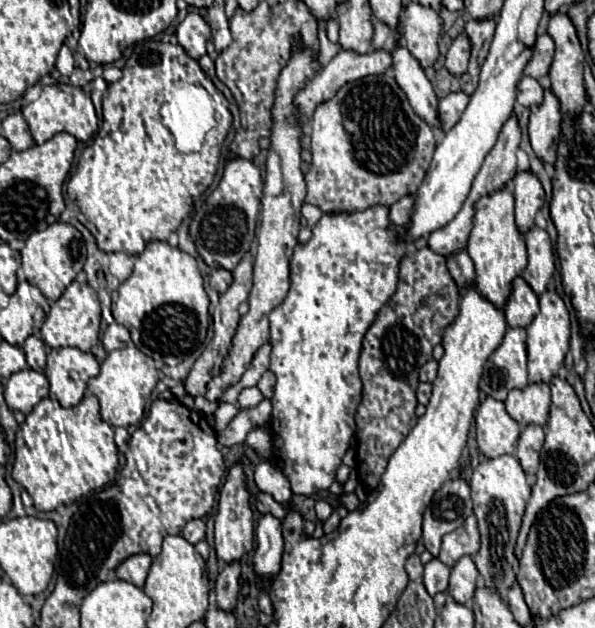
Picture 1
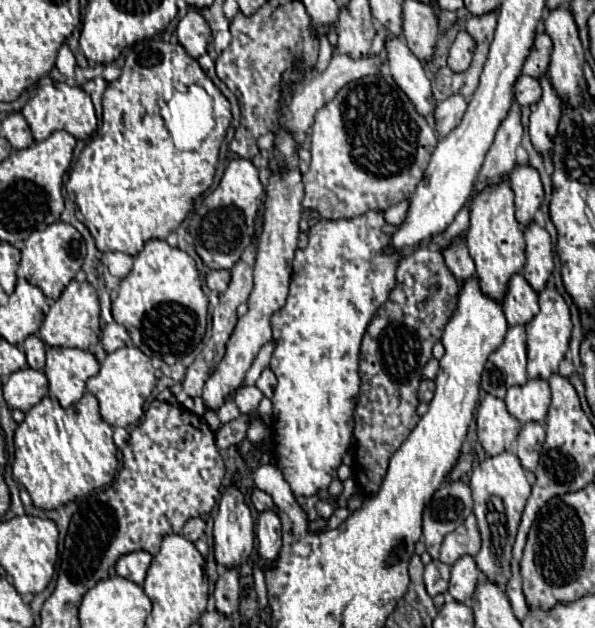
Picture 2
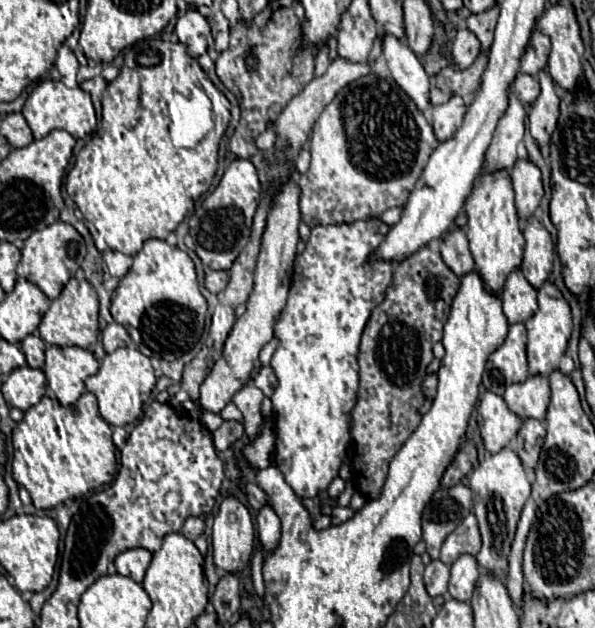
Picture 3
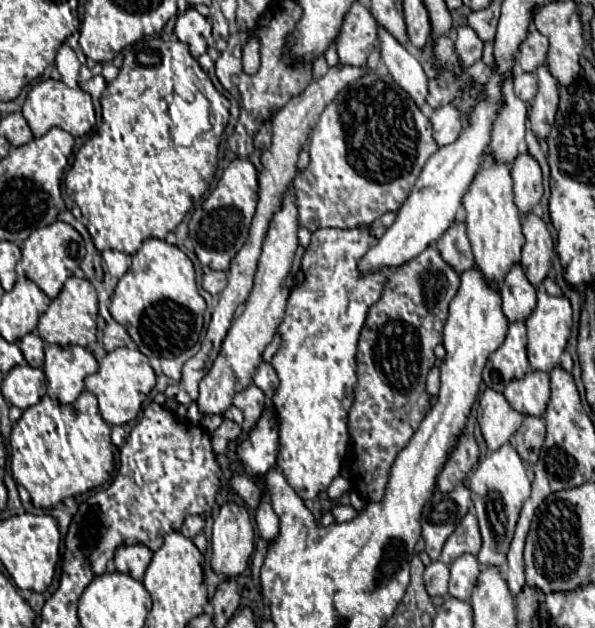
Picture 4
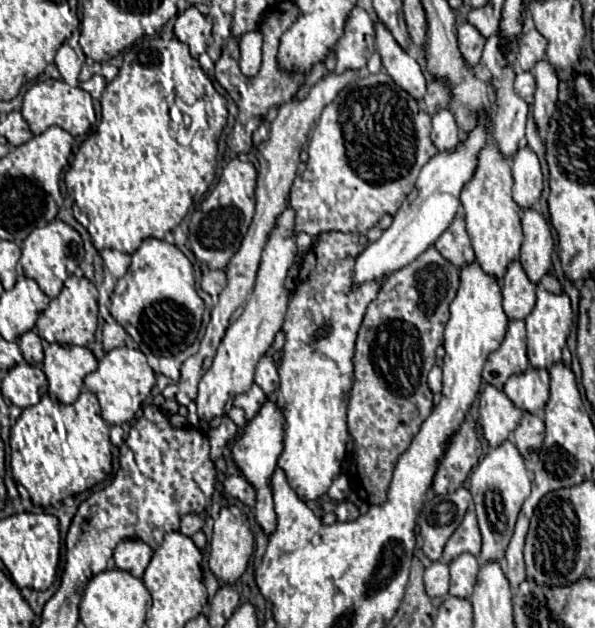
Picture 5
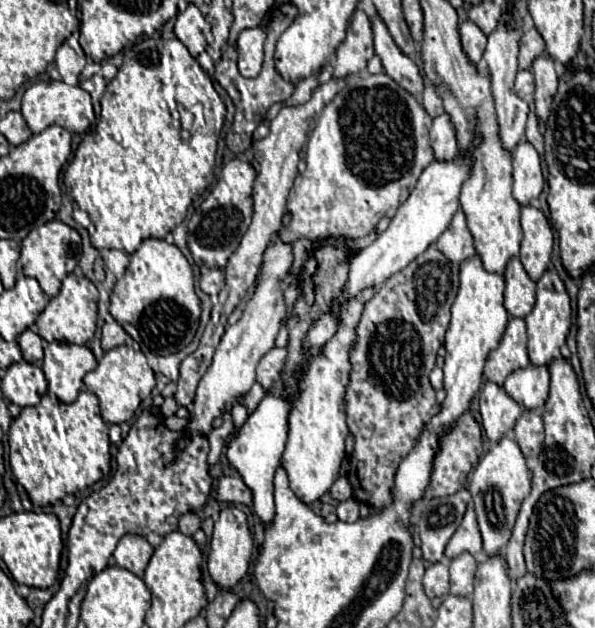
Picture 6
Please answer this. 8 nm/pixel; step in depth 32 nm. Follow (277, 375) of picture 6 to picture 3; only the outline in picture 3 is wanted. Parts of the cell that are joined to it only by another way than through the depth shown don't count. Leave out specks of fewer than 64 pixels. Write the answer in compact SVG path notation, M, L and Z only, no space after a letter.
M260 366L258 368L258 374L254 378L254 384L264 392L264 396L270 398L274 394L276 386L278 386L278 378L276 378L272 366Z

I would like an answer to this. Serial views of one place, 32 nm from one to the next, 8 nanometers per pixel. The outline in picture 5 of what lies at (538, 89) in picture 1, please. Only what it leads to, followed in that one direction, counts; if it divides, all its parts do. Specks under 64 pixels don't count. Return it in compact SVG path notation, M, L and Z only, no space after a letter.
M518 70L516 74L516 82L514 82L514 90L520 98L530 98L536 90L536 80L534 80L534 74L532 72L526 72L526 70Z

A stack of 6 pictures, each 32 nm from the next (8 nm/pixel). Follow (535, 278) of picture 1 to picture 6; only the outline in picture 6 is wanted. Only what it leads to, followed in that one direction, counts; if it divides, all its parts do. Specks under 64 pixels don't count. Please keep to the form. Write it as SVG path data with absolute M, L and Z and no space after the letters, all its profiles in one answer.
M522 206L522 248L520 248L520 260L532 280L540 278L540 272L548 268L554 236L550 230L550 224L542 210L534 206Z

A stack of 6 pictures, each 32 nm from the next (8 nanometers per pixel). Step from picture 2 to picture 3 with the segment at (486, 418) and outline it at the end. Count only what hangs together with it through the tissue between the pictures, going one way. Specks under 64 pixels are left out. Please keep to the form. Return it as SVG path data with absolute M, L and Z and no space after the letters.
M490 390L484 392L478 404L478 428L488 452L498 452L508 446L520 430L522 418L514 414L506 400Z

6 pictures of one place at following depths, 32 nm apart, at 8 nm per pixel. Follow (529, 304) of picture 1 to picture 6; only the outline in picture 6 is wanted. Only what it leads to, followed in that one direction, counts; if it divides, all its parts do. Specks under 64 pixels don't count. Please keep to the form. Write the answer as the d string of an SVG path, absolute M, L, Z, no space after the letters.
M518 256L510 258L506 266L506 290L504 290L504 306L510 316L524 318L536 302L536 282L526 274Z

